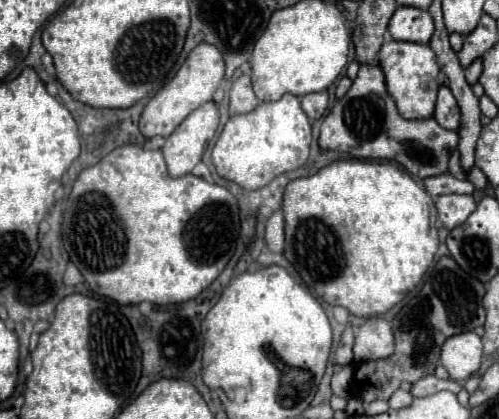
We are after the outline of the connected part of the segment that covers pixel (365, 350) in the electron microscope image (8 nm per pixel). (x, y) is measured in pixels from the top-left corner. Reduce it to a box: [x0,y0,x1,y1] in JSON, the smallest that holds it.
[353,317,393,363]

